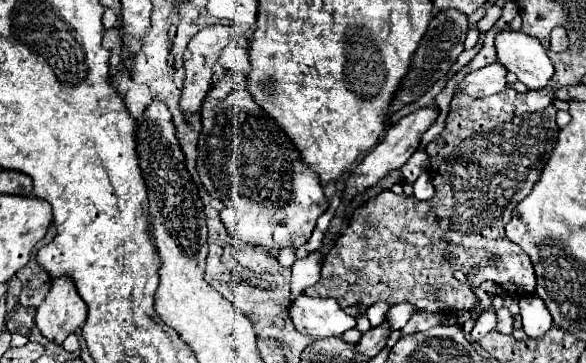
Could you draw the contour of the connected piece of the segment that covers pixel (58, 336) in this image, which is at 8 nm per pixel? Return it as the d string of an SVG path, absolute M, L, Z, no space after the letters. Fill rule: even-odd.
M70 276L52 280L52 288L44 302L36 308L34 322L38 330L52 342L62 344L86 320L86 304L80 298Z

